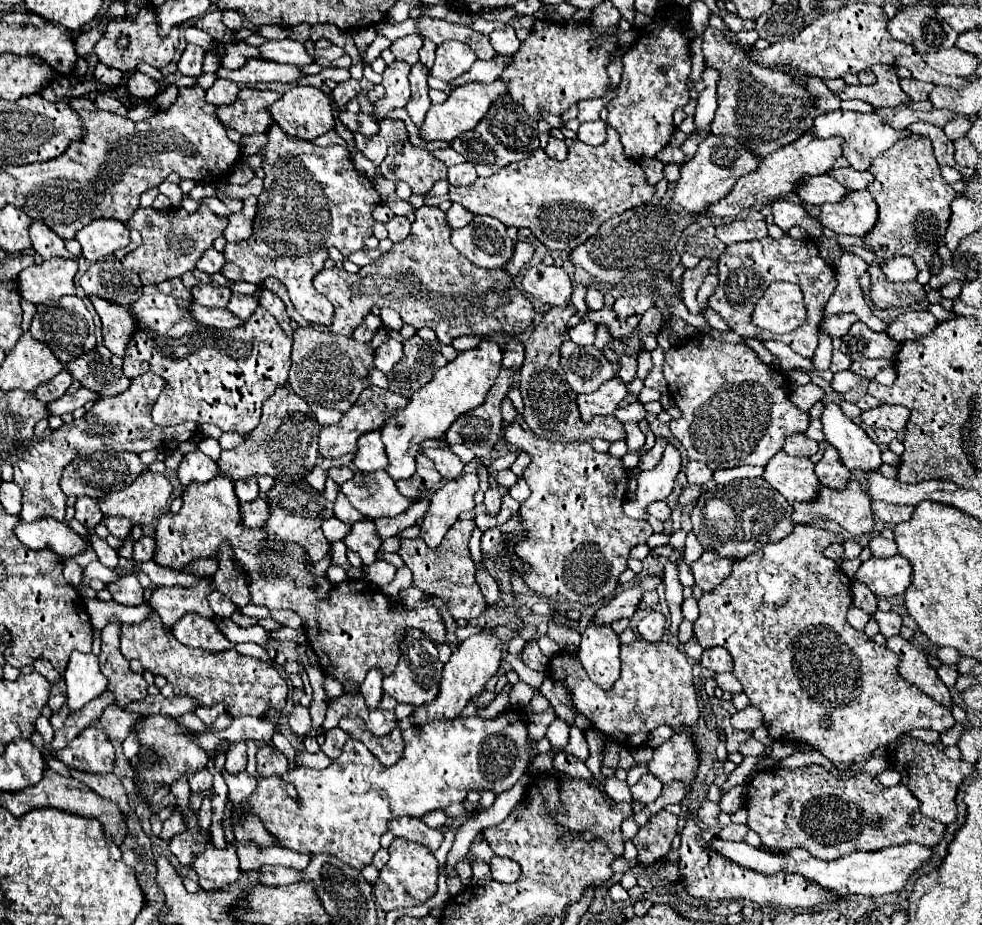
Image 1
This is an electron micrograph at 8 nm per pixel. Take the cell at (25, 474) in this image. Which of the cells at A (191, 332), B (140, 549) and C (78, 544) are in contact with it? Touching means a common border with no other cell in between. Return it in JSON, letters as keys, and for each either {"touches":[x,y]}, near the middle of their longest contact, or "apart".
{"A":{"touches":[155,401]},"B":"apart","C":{"touches":[44,517]}}

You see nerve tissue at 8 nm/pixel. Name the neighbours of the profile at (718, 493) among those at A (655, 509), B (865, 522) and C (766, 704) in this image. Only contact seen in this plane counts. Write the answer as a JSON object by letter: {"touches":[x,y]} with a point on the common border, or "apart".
{"A":"apart","B":{"touches":[791,514]},"C":{"touches":[766,544]}}

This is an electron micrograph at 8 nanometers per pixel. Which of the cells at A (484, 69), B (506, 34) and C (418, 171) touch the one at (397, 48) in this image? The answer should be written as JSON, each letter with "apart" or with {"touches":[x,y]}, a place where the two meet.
{"A":"apart","B":"apart","C":"apart"}

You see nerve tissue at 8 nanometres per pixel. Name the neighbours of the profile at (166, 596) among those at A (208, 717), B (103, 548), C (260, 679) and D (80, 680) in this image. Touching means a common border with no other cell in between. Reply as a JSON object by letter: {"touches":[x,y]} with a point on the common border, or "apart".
{"A":"apart","B":"apart","C":{"touches":[161,621]},"D":"apart"}

